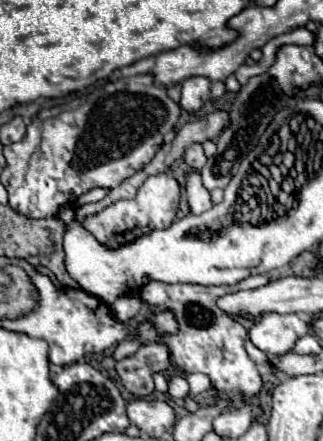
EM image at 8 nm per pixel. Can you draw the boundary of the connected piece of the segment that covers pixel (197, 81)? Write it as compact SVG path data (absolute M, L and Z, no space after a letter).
M186 78L186 82L182 82L180 106L188 112L198 112L204 102L210 100L210 84L208 78Z

